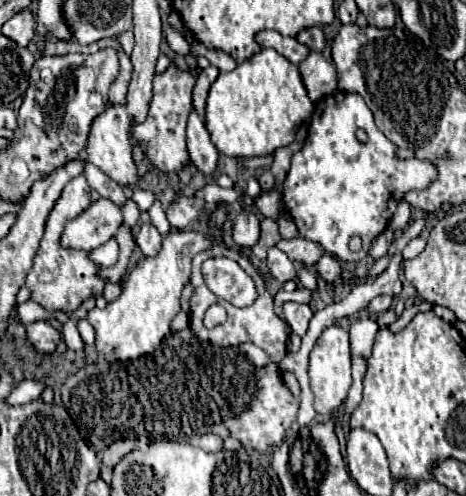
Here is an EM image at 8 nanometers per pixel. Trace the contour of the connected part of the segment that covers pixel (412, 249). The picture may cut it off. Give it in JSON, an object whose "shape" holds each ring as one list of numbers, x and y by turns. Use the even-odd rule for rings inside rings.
{"shape":[[417,236,417,238,413,238,405,248,403,248,403,258,405,260,409,260,409,258,415,258,423,248,425,248,425,244,427,244,427,240,423,238,423,236]]}

